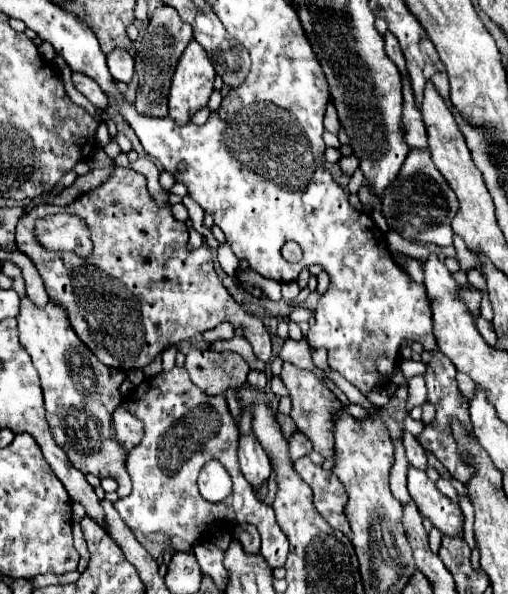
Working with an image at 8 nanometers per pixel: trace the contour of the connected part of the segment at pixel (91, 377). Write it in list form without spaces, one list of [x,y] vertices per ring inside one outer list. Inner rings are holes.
[[[27,297],[21,299],[21,313],[17,315],[19,321],[19,337],[21,337],[21,345],[25,347],[25,351],[29,351],[33,365],[37,367],[39,375],[41,375],[41,387],[43,387],[43,397],[45,397],[45,409],[47,409],[47,421],[51,427],[51,433],[57,441],[57,445],[61,445],[65,449],[65,453],[69,455],[69,461],[79,467],[83,473],[93,473],[93,475],[105,475],[111,477],[119,483],[117,495],[123,499],[131,493],[131,479],[127,473],[127,453],[125,447],[115,441],[115,429],[113,429],[113,411],[119,403],[119,385],[125,381],[125,371],[121,369],[113,369],[103,365],[93,353],[89,353],[89,349],[85,349],[85,343],[73,333],[73,329],[69,329],[69,321],[65,317],[65,313],[61,313],[61,309],[57,309],[57,305],[53,305],[51,301],[47,303],[47,307],[35,307]]]

